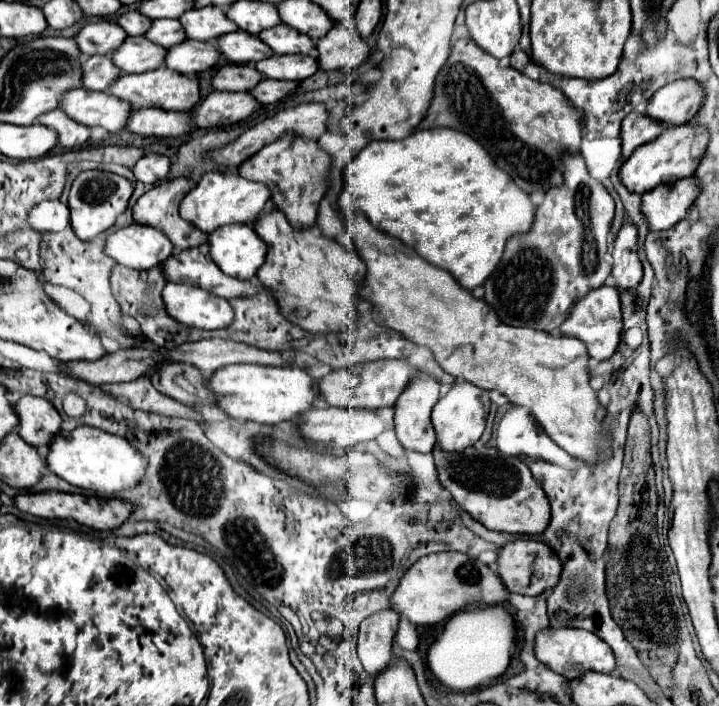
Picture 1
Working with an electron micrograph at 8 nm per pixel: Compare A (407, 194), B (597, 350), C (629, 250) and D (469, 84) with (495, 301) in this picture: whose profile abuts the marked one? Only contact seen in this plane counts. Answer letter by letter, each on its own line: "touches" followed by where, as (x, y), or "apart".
A: touches (508, 240)
B: touches (578, 300)
C: touches (610, 260)
D: touches (563, 171)

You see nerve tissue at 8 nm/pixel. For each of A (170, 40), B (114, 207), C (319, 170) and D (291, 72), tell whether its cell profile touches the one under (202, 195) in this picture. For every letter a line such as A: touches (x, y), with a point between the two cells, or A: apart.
A: apart
B: apart
C: touches (256, 181)
D: apart

